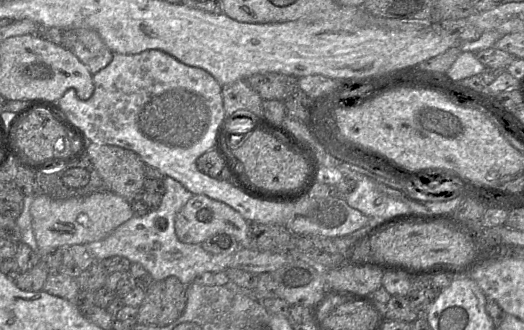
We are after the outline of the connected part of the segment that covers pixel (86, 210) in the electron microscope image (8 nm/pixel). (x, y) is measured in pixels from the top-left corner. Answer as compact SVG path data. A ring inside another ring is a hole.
M113 192L93 193L69 199L52 199L47 195L35 194L30 212L40 261L53 249L102 240L133 217L129 201Z

